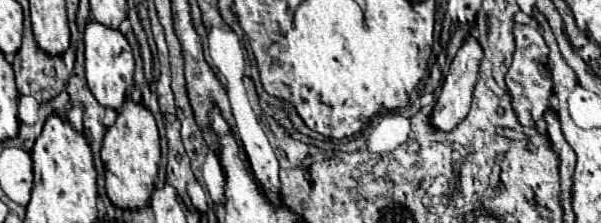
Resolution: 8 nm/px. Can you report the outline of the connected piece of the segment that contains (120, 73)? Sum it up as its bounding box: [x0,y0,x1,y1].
[84,23,134,111]

